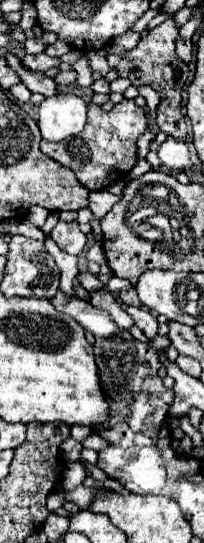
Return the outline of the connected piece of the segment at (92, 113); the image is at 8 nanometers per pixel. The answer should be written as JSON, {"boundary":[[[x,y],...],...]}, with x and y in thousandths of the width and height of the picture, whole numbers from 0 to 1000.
{"boundary":[[[603,182],[534,208],[515,208],[485,193],[436,190],[426,230],[397,241],[397,249],[319,256],[299,263],[201,260],[201,278],[279,300],[309,300],[309,308],[348,311],[377,322],[377,333],[417,341],[436,352],[495,352],[564,337],[583,326],[603,326],[672,297],[662,263],[672,252],[711,241],[711,227],[711,204],[672,197],[652,182]]]}

